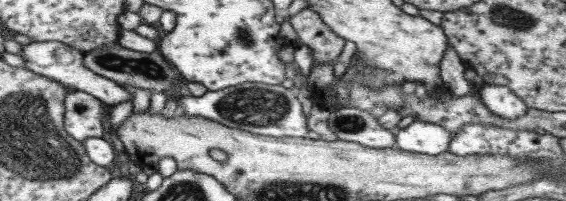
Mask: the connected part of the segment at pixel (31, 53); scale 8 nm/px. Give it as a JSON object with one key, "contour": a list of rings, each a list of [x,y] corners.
{"contour":[[[43,41],[43,42],[31,42],[23,45],[22,50],[19,53],[23,56],[24,67],[32,70],[34,73],[44,75],[53,81],[62,83],[71,91],[85,91],[96,97],[105,104],[116,105],[126,100],[133,100],[134,95],[132,92],[126,90],[121,85],[116,84],[110,79],[99,76],[92,72],[92,70],[84,66],[84,54],[72,46],[68,46],[58,41]]]}

